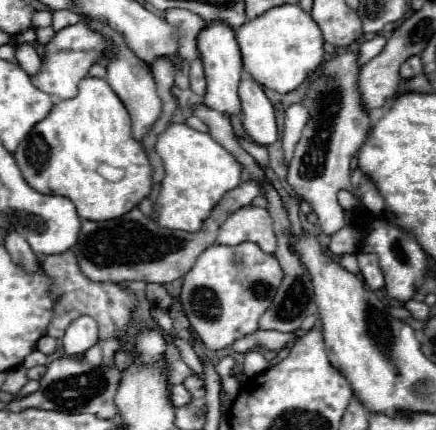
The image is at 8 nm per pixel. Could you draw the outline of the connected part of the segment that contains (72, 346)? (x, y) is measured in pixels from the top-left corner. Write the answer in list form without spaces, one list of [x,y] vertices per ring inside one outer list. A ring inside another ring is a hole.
[[[89,316],[77,318],[63,336],[65,354],[85,354],[97,342],[97,322]]]

